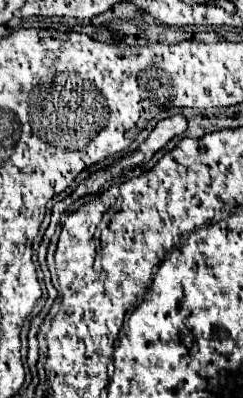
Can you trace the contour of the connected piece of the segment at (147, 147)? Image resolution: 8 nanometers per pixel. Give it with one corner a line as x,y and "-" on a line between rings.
173,115
169,119
163,119
157,123
157,127
151,131
151,135
139,145
139,151
145,155
145,159
151,159
159,149
163,149
173,137
181,135
187,129
185,115

